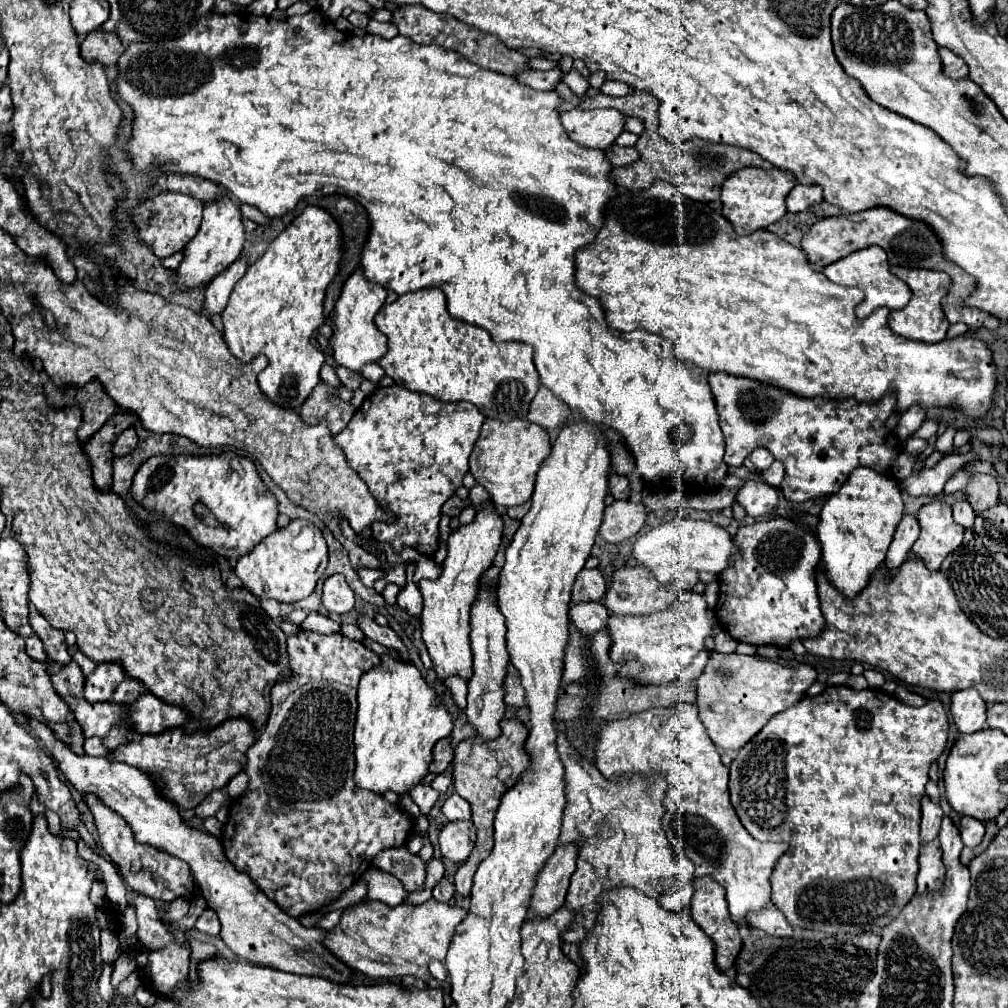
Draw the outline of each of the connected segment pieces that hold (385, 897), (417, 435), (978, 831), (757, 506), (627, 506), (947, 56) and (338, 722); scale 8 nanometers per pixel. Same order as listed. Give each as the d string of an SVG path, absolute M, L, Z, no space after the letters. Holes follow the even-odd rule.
M368 870L362 876L368 882L368 898L384 902L388 906L398 906L406 898L406 890L400 880L396 880L394 874L382 872L382 870Z
M396 384L390 388L376 388L370 396L366 396L346 430L336 434L336 444L344 450L348 464L368 484L380 506L396 514L396 522L372 524L370 530L376 542L386 542L396 552L400 552L402 546L410 546L420 554L434 554L438 550L440 508L462 486L462 478L468 472L468 458L484 420L486 416L468 402L440 402L438 398L412 392Z
M964 816L960 822L960 836L962 836L964 846L976 848L984 838L984 822L970 818L970 816Z
M746 480L740 488L736 500L746 508L750 516L762 516L776 508L778 504L778 488L762 482L762 480Z
M616 500L614 504L606 506L604 520L600 526L600 536L606 542L618 544L622 540L632 538L640 532L640 528L646 524L646 506L642 502L634 500Z
M940 48L938 54L940 54L942 68L944 68L944 74L946 76L950 76L954 80L960 80L960 78L966 78L968 76L968 66L966 66L966 62L958 54L954 54L948 48Z
M302 630L288 638L288 658L292 674L282 676L272 688L270 718L248 750L244 772L250 776L250 786L246 794L230 806L230 820L224 826L222 844L226 858L236 870L248 874L288 916L300 918L338 900L340 894L372 866L372 858L376 858L380 850L406 844L416 820L410 816L410 824L402 824L404 812L400 806L390 804L382 794L360 790L352 778L356 688L360 676L380 662L378 654L342 634L322 636ZM356 860L360 860L360 872L352 872L356 870Z

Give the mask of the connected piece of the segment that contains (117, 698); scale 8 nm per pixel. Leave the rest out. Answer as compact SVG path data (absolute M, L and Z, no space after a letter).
M126 676L124 682L114 690L114 696L112 696L112 702L120 702L120 704L128 704L128 702L134 702L134 698L138 698L140 694L144 694L144 684L136 678L130 678Z

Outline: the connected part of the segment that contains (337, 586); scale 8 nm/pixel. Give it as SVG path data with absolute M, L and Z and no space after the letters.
M334 574L324 580L322 604L330 614L346 614L354 608L354 592L342 574Z

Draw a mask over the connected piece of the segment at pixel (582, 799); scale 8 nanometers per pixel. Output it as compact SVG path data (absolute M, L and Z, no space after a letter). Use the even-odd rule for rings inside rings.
M558 734L558 752L566 768L566 812L562 822L560 844L576 842L580 844L580 854L576 860L576 872L566 894L566 906L576 912L576 918L562 940L572 944L582 944L596 926L598 912L602 910L600 894L610 886L618 890L624 886L636 888L652 896L662 908L678 912L690 902L694 894L694 870L681 870L676 862L676 854L666 840L662 828L664 816L664 790L666 782L660 776L650 780L634 778L628 784L618 784L604 778L594 764L590 764L582 754L568 742L566 734ZM598 826L610 826L614 836L598 838ZM600 884L600 888L596 888ZM687 886L690 886L690 892Z

